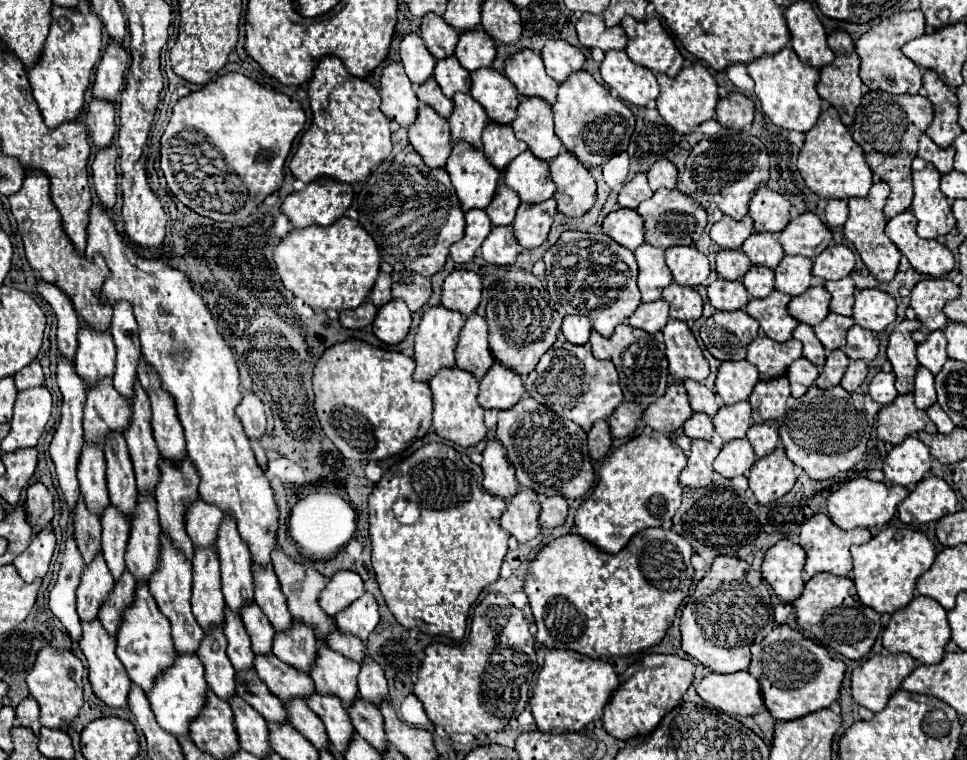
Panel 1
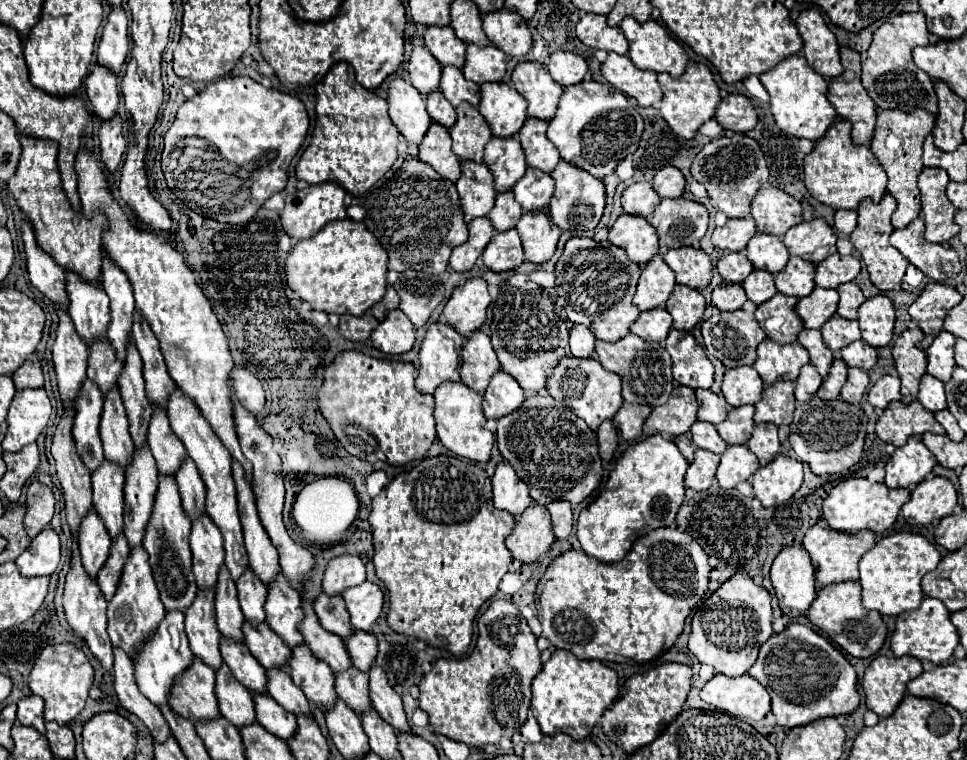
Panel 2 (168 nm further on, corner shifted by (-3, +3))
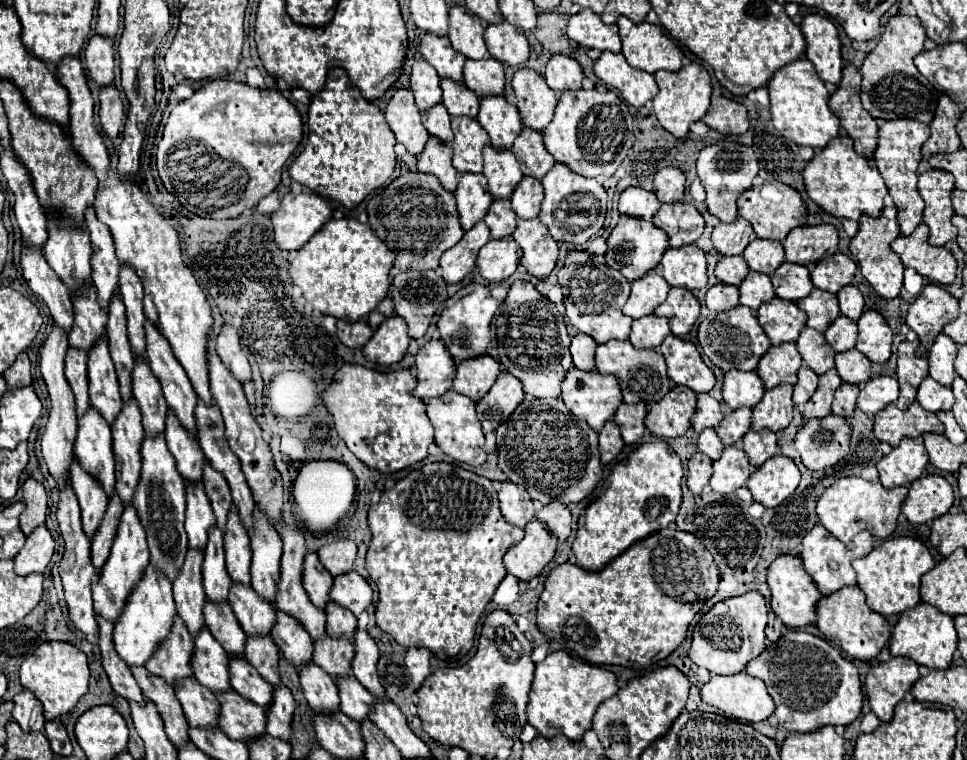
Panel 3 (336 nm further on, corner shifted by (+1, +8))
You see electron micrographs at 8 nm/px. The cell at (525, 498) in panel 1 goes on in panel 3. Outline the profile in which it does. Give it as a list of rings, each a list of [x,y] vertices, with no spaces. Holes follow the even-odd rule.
[[[533,519],[525,527],[523,541],[519,541],[507,551],[503,563],[507,571],[519,581],[531,581],[547,567],[547,563],[555,555],[555,549],[557,549],[555,535],[551,535],[551,531],[543,523]]]

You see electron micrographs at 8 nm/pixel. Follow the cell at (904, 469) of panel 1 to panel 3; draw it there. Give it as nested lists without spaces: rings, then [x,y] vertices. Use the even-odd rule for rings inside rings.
[[[905,437],[899,447],[895,447],[889,455],[885,455],[875,467],[879,471],[879,479],[883,487],[893,489],[899,485],[909,485],[919,479],[925,471],[929,457],[921,443]]]

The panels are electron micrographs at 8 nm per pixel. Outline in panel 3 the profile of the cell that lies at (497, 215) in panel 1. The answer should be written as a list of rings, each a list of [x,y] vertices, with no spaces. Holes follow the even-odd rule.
[[[493,201],[489,213],[485,215],[485,225],[491,231],[491,239],[503,239],[513,235],[517,227],[517,217],[511,209],[509,201]]]

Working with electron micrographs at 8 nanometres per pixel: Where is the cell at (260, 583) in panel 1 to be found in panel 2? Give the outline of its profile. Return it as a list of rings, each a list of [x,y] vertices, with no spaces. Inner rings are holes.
[[[233,462],[233,478],[237,484],[237,498],[239,498],[239,516],[243,524],[243,534],[245,534],[245,548],[249,556],[249,568],[255,570],[255,576],[269,586],[277,574],[281,572],[279,568],[279,558],[277,550],[271,544],[265,528],[261,526],[261,520],[257,516],[255,508],[255,496],[251,486],[243,478],[243,468]]]

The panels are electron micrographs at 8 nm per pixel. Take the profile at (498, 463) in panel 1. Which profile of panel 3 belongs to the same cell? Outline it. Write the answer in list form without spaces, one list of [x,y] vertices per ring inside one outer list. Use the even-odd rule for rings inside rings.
[[[505,481],[499,485],[499,501],[501,501],[501,513],[507,523],[525,529],[525,525],[535,519],[535,509],[529,493],[511,481]]]

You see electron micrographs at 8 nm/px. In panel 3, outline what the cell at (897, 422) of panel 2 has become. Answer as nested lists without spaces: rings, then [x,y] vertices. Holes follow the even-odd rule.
[[[917,401],[911,403],[907,411],[897,409],[897,405],[887,405],[883,411],[875,415],[875,437],[879,441],[889,443],[891,447],[897,447],[903,437],[917,439],[923,433],[943,433],[945,427],[937,419],[935,413],[925,411]]]

